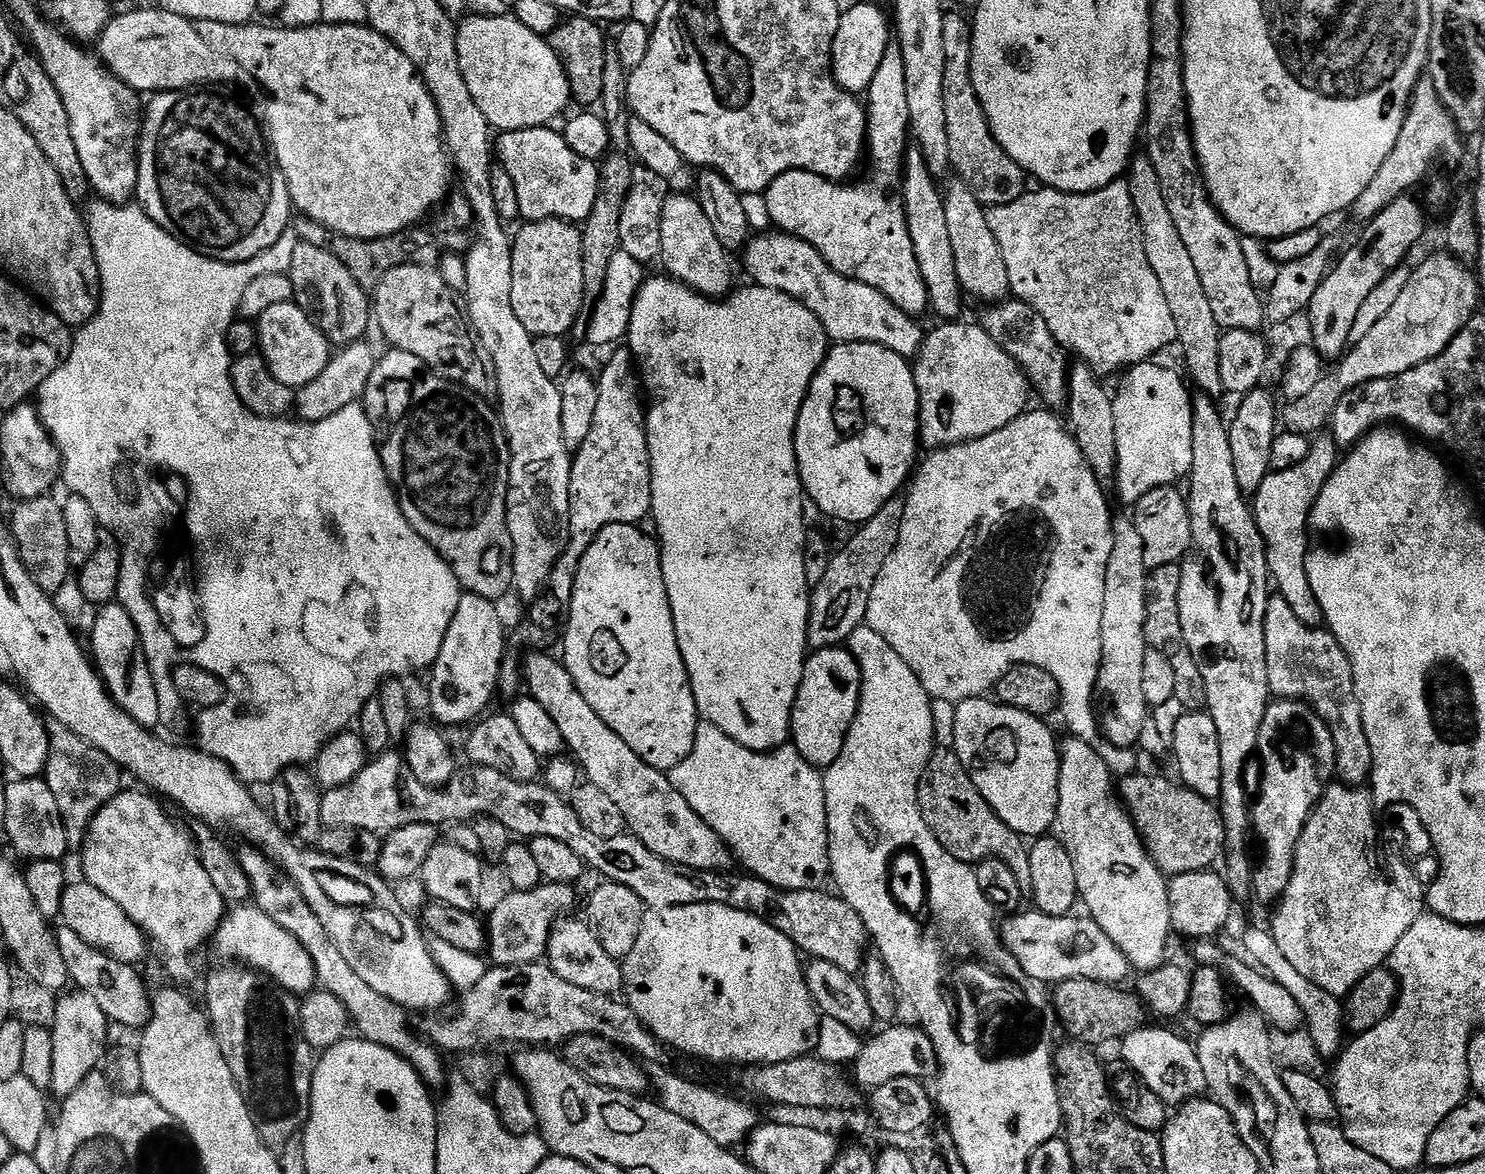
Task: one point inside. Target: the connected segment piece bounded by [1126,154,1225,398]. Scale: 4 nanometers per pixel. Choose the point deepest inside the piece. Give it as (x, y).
(1197, 332)

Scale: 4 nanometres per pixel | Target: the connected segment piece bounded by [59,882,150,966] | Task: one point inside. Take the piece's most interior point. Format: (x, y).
(99, 921)

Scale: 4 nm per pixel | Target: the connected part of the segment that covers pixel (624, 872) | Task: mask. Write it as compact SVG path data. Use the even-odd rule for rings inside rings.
M389 750L369 759L362 774L358 774L358 778L354 778L346 786L329 788L321 795L320 823L330 828L357 828L358 830L370 830L377 834L387 834L415 824L451 826L457 822L471 822L479 817L489 816L502 822L502 826L506 826L513 837L554 838L555 841L562 842L583 860L589 869L592 867L594 871L601 872L605 881L621 884L634 890L634 894L638 894L638 898L649 909L677 908L691 904L730 906L734 910L754 914L770 926L774 926L774 930L785 932L805 957L830 962L832 965L838 966L838 970L846 970L853 974L859 973L863 969L866 961L864 951L870 948L868 928L862 922L859 914L840 895L832 893L831 896L828 890L818 888L803 888L788 892L785 888L776 888L770 882L759 880L757 876L741 874L736 870L711 872L710 870L687 868L681 864L658 858L658 854L654 854L642 841L637 840L631 834L614 838L598 838L598 834L593 834L591 830L586 830L586 826L582 826L571 803L561 793L553 792L543 783L515 780L498 770L489 768L467 767L461 767L444 787L431 788L418 782L418 778L414 778L414 774L404 763L404 757L399 751Z

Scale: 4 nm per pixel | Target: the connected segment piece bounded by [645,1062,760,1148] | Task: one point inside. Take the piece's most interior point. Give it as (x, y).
(728, 1121)

